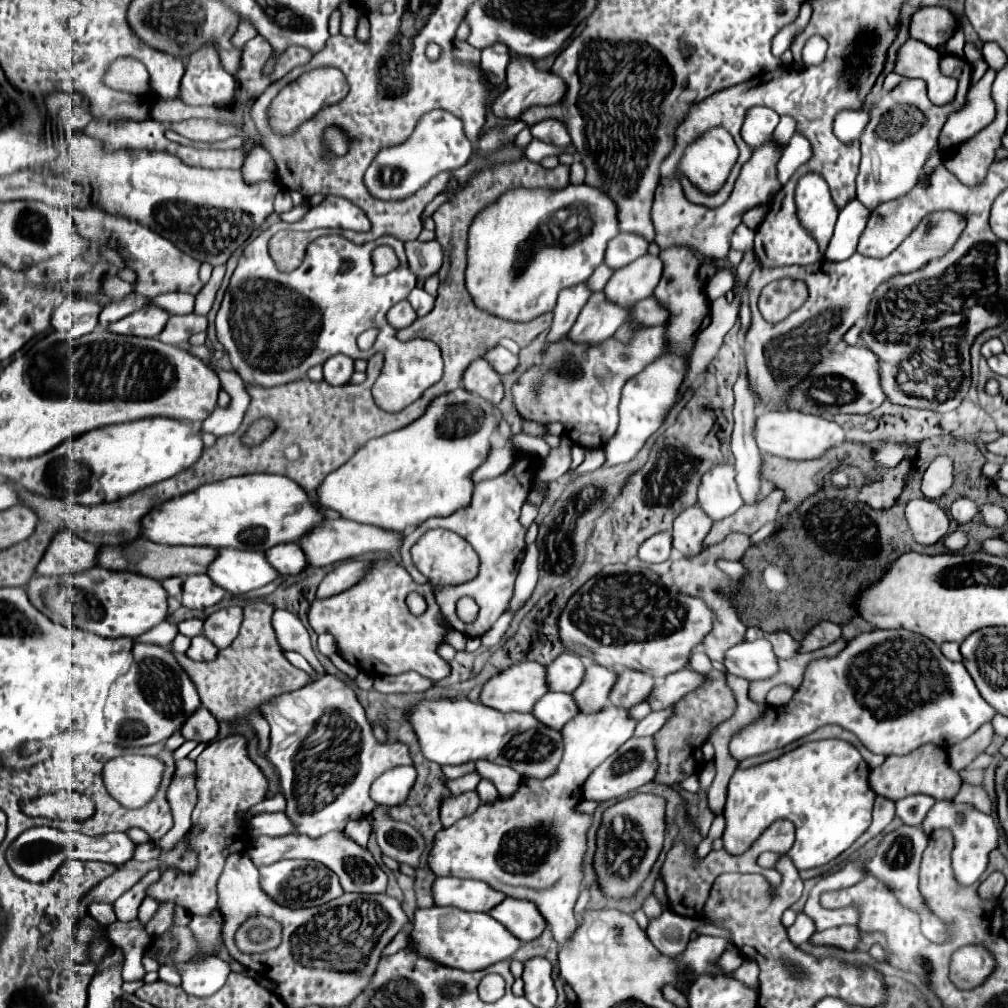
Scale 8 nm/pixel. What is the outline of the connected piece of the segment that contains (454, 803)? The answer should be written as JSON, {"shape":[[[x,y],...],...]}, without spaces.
{"shape":[[[465,792],[457,798],[445,798],[441,804],[441,822],[443,828],[453,826],[459,818],[475,812],[481,804],[481,798],[477,792]]]}

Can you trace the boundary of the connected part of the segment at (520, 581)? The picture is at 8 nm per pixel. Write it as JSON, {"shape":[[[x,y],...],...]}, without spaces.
{"shape":[[[537,542],[529,544],[527,546],[527,554],[525,554],[525,560],[519,568],[519,576],[517,576],[517,582],[515,582],[515,598],[511,600],[509,604],[509,610],[515,610],[521,606],[521,602],[525,602],[535,586],[537,586],[537,580],[539,580],[539,548],[537,548]]]}

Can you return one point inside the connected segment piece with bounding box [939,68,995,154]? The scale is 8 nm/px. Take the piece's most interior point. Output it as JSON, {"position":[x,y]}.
{"position":[979,111]}

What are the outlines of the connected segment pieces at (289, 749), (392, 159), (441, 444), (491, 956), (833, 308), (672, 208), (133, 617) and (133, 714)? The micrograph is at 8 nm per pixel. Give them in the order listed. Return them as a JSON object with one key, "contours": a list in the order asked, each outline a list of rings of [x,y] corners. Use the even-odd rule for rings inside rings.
{"contours":[[[[335,676],[321,678],[319,682],[313,682],[297,692],[281,694],[279,698],[263,702],[259,710],[271,726],[271,746],[267,758],[279,772],[281,788],[287,798],[287,816],[291,818],[291,822],[315,822],[315,832],[343,830],[349,820],[359,820],[373,814],[381,804],[375,804],[369,796],[371,782],[389,768],[411,764],[409,748],[405,744],[379,744],[375,740],[373,728],[367,722],[365,712],[355,698],[355,692]]],[[[433,110],[419,120],[409,140],[405,140],[403,144],[387,146],[379,150],[379,154],[373,158],[371,166],[367,168],[363,182],[373,198],[379,198],[385,202],[401,200],[415,194],[423,186],[427,186],[427,182],[435,178],[437,174],[453,172],[465,166],[465,162],[471,158],[471,152],[473,152],[473,146],[463,134],[461,120],[449,112]]],[[[457,388],[455,392],[447,392],[447,394],[443,394],[443,396],[437,396],[435,400],[431,400],[431,404],[427,406],[427,410],[425,410],[425,414],[423,414],[421,418],[417,418],[415,422],[411,422],[409,426],[405,426],[405,428],[401,428],[401,430],[389,432],[389,434],[385,434],[385,436],[379,436],[379,438],[367,442],[349,462],[345,462],[339,470],[331,472],[331,474],[323,480],[323,484],[317,488],[319,502],[321,502],[321,506],[325,506],[325,508],[337,510],[337,512],[339,512],[343,518],[347,518],[347,520],[355,520],[355,522],[363,522],[363,524],[373,524],[373,526],[379,526],[379,528],[385,528],[385,530],[393,530],[393,532],[405,532],[405,530],[411,528],[411,526],[423,524],[423,522],[425,522],[427,518],[431,518],[431,516],[451,516],[455,510],[459,510],[459,508],[463,508],[463,506],[467,506],[467,504],[471,502],[471,498],[473,498],[473,488],[475,488],[471,476],[473,476],[473,472],[485,462],[485,458],[489,456],[489,450],[491,450],[489,436],[499,428],[499,422],[501,422],[501,412],[499,412],[495,406],[491,406],[491,402],[487,402],[487,400],[473,402],[473,400],[471,400],[471,392],[467,392],[467,390],[463,390],[463,388]]],[[[449,906],[419,908],[411,928],[411,942],[421,956],[461,970],[483,970],[495,962],[511,960],[513,954],[521,948],[519,938],[515,938],[501,922],[495,922],[495,918],[489,914],[465,912]]],[[[951,210],[931,212],[919,226],[885,258],[865,258],[861,254],[853,254],[843,262],[819,262],[813,266],[783,266],[783,268],[763,268],[757,266],[747,282],[749,306],[751,306],[751,326],[745,334],[745,370],[747,380],[751,382],[753,394],[769,408],[769,410],[787,410],[791,390],[811,374],[813,364],[819,364],[831,344],[837,344],[841,336],[867,312],[871,302],[871,294],[881,286],[887,278],[899,274],[911,274],[921,270],[927,262],[943,258],[947,250],[957,242],[963,232],[965,218]],[[777,278],[793,278],[809,284],[809,298],[805,306],[795,310],[789,318],[777,324],[769,324],[757,310],[757,298],[765,284]]],[[[773,140],[753,150],[753,156],[741,168],[741,174],[735,180],[735,188],[729,200],[717,208],[707,208],[707,206],[689,202],[677,180],[663,178],[655,192],[653,214],[651,214],[653,224],[655,224],[655,242],[659,244],[659,248],[663,250],[671,246],[685,246],[685,248],[691,248],[699,256],[699,260],[711,260],[711,258],[723,260],[729,252],[731,232],[741,224],[741,216],[747,210],[771,200],[773,194],[779,192],[781,184],[777,180],[777,168],[775,168],[779,156],[781,152]]],[[[91,568],[79,576],[43,578],[33,576],[27,584],[29,600],[37,610],[55,622],[77,626],[99,636],[137,638],[167,618],[167,592],[159,580],[137,572]]],[[[135,644],[133,664],[127,674],[119,676],[105,704],[105,740],[115,746],[149,746],[167,740],[199,706],[195,684],[179,666],[177,658],[163,646]]]]}

